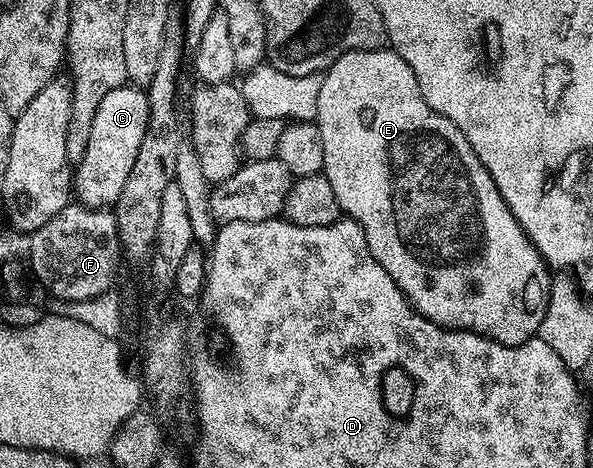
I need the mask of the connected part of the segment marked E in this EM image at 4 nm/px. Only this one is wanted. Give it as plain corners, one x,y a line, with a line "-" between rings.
391,48
351,50
338,56
331,68
323,71
314,123
320,129
322,151
325,153
322,173
326,180
330,180
330,188
334,188
334,196
338,196
341,211
359,224
374,260
378,260
378,264
382,264
382,268
390,272
390,280
398,284
400,291
408,298
408,303
422,317
439,326
445,326
448,330
473,330
476,334
507,346
517,346
537,337
551,296
553,271
510,212
506,200
502,200
490,172
486,172
482,160
478,160
474,148
470,148
470,140
466,140
466,136
462,136
462,132
454,124
450,124
446,116
434,112
434,108
426,104
418,88
418,80
414,80
414,72
410,72
410,64
406,64
402,56
398,56

